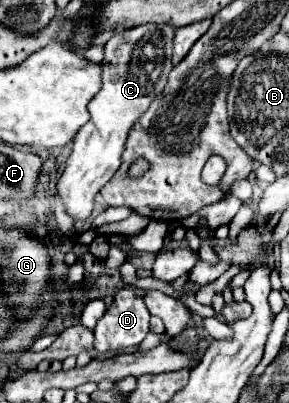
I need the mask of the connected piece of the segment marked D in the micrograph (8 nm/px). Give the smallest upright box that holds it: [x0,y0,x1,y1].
[94,286,150,352]

